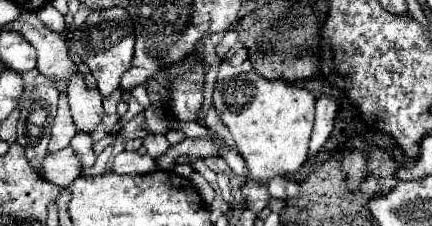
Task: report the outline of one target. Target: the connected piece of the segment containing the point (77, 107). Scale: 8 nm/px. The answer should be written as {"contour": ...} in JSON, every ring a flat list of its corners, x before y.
{"contour":[[76,75,68,83,66,95,76,131,92,133,102,121,102,95,98,89,88,89,82,75]]}

